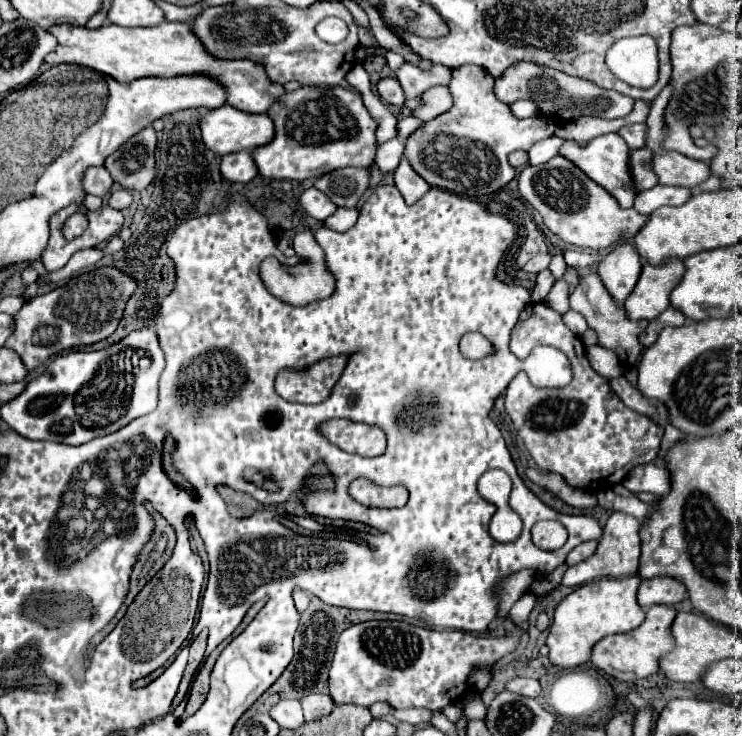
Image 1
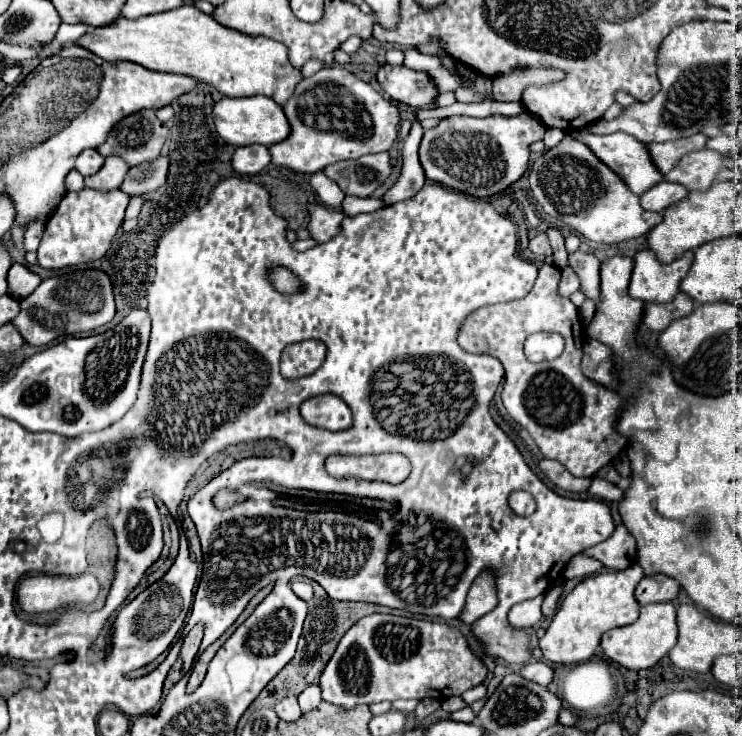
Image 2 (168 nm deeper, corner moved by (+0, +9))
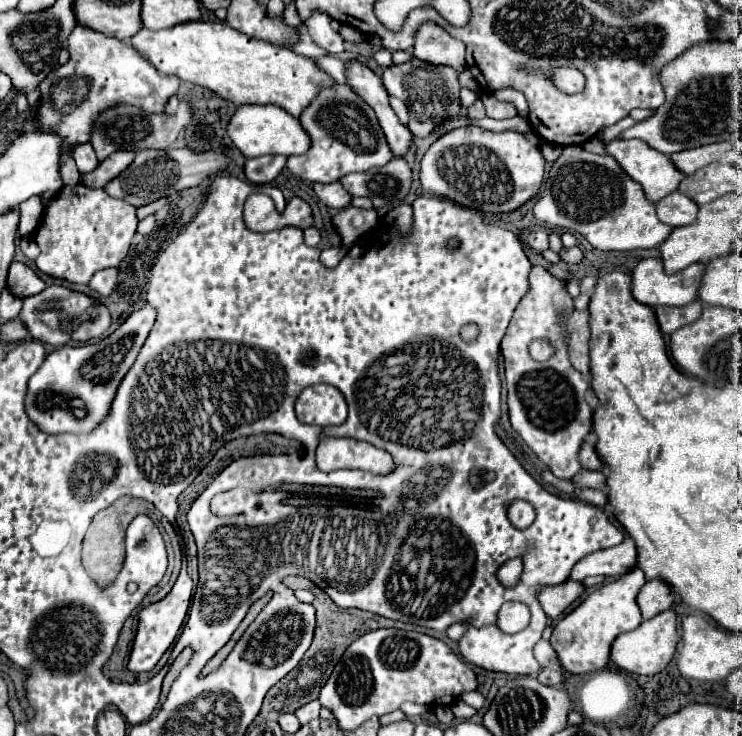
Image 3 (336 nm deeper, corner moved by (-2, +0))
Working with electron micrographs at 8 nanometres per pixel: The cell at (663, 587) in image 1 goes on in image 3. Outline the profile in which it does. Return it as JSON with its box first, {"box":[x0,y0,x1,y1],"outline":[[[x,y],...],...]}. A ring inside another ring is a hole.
{"box":[637,579,675,619],"outline":[[[659,579],[647,581],[637,595],[637,603],[641,607],[643,619],[651,619],[653,615],[657,615],[661,611],[671,609],[673,601],[675,601],[675,595],[673,595],[671,587]]]}

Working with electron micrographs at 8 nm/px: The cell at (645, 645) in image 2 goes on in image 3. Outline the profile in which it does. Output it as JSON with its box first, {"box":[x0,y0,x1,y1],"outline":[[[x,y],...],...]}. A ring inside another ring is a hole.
{"box":[611,609,679,675],"outline":[[[667,609],[647,621],[643,621],[635,631],[621,633],[613,645],[611,645],[611,661],[635,675],[655,675],[667,667],[667,663],[673,659],[675,649],[679,643],[679,633],[677,633],[677,615],[675,611]]]}

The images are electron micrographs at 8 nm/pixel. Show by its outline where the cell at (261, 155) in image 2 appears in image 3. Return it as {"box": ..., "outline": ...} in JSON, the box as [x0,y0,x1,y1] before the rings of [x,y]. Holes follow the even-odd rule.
{"box":[245,155,287,183],"outline":[[[263,155],[245,161],[245,177],[251,183],[271,183],[285,167],[287,157],[281,155]]]}

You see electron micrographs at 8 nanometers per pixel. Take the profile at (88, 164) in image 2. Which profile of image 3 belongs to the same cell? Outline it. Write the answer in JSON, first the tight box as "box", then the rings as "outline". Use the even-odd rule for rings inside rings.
{"box":[71,143,99,175],"outline":[[[91,143],[77,145],[77,147],[71,151],[71,155],[73,155],[73,159],[75,159],[77,169],[79,169],[81,175],[95,171],[97,165],[99,165],[99,161],[97,161],[97,157],[95,157],[95,151],[93,151]]]}

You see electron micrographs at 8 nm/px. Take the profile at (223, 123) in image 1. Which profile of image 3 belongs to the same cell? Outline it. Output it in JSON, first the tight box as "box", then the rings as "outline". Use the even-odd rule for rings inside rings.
{"box":[227,105,309,157],"outline":[[[243,105],[235,111],[227,125],[227,135],[235,143],[235,147],[247,157],[259,157],[251,153],[265,153],[265,155],[301,155],[309,149],[309,137],[299,125],[299,121],[285,113],[285,109],[277,105]]]}

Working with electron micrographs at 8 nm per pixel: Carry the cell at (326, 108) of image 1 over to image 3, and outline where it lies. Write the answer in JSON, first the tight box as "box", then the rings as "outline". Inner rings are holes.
{"box":[287,83,393,183],"outline":[[[347,83],[323,87],[315,101],[303,109],[299,121],[311,137],[311,147],[307,153],[287,159],[287,169],[297,179],[333,183],[347,173],[381,167],[393,159],[393,151],[375,117],[375,111]]]}

